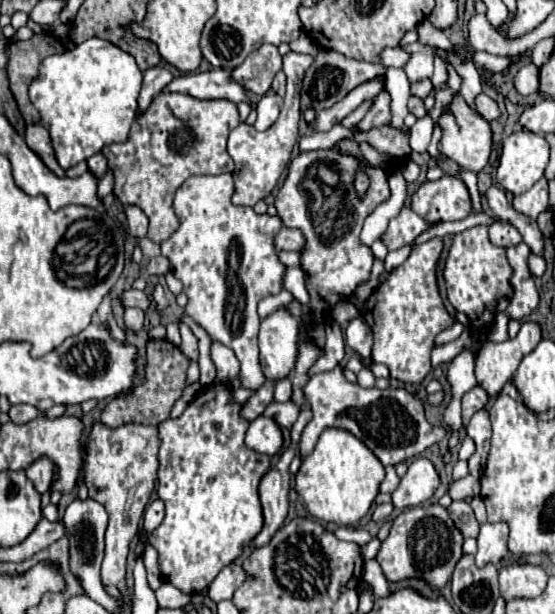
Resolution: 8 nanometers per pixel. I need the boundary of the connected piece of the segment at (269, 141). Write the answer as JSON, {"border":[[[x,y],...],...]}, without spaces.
{"border":[[[288,52],[283,56],[283,72],[287,76],[285,106],[281,110],[279,120],[269,130],[257,132],[249,124],[239,124],[235,130],[231,130],[229,142],[227,142],[227,152],[235,162],[235,170],[233,170],[233,182],[235,182],[233,204],[235,206],[255,206],[259,200],[269,196],[273,192],[273,188],[277,186],[283,170],[287,168],[293,146],[299,140],[301,78],[303,78],[305,70],[311,66],[311,62],[313,62],[313,56],[307,56],[307,54]]]}

